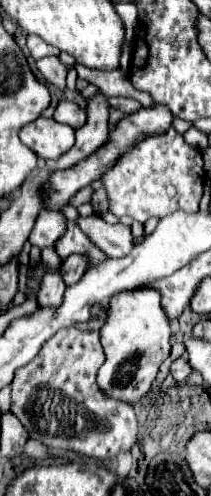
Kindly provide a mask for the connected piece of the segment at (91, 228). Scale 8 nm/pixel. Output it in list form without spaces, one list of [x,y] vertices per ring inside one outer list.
[[[91,215],[91,217],[79,217],[79,227],[85,235],[89,235],[89,239],[101,247],[107,257],[123,257],[131,251],[131,247],[135,245],[135,237],[131,233],[131,225],[109,225],[103,221],[103,217],[99,215]]]

